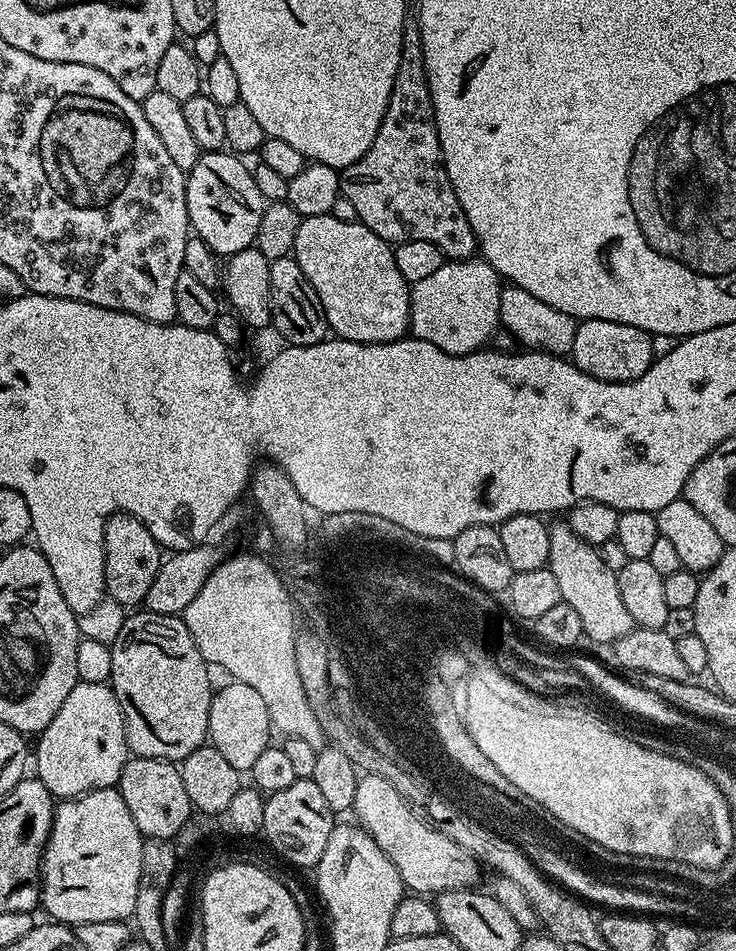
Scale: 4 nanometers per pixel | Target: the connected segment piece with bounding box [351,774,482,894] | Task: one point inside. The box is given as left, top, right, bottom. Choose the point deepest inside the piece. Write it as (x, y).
(427, 861)

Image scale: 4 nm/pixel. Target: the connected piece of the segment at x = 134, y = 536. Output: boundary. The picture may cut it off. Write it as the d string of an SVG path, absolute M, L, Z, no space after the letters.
M115 512L104 527L104 587L111 599L123 606L143 605L146 590L154 582L162 563L162 549L150 534L148 527L129 512Z

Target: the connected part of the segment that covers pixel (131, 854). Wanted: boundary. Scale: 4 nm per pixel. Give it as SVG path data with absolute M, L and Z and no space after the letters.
M103 788L87 792L85 796L64 798L56 804L56 813L52 819L52 835L48 837L48 845L44 848L44 862L42 865L42 908L48 911L53 921L65 926L75 926L86 922L114 922L127 921L136 911L138 898L138 882L142 874L142 854L144 853L145 837L140 835L138 826L134 826L134 818L130 818L130 810L123 801L122 794L116 788Z

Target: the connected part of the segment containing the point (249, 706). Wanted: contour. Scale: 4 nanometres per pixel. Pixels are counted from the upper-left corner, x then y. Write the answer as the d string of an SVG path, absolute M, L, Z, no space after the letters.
M228 682L225 688L217 687L215 689L212 701L210 702L208 740L211 747L216 748L218 754L222 754L222 758L226 758L226 762L230 762L230 766L234 766L234 770L238 770L242 774L251 773L254 761L262 755L262 750L269 748L270 740L268 740L268 735L273 735L273 732L270 714L266 714L266 702L262 702L262 697L253 688L245 684Z

